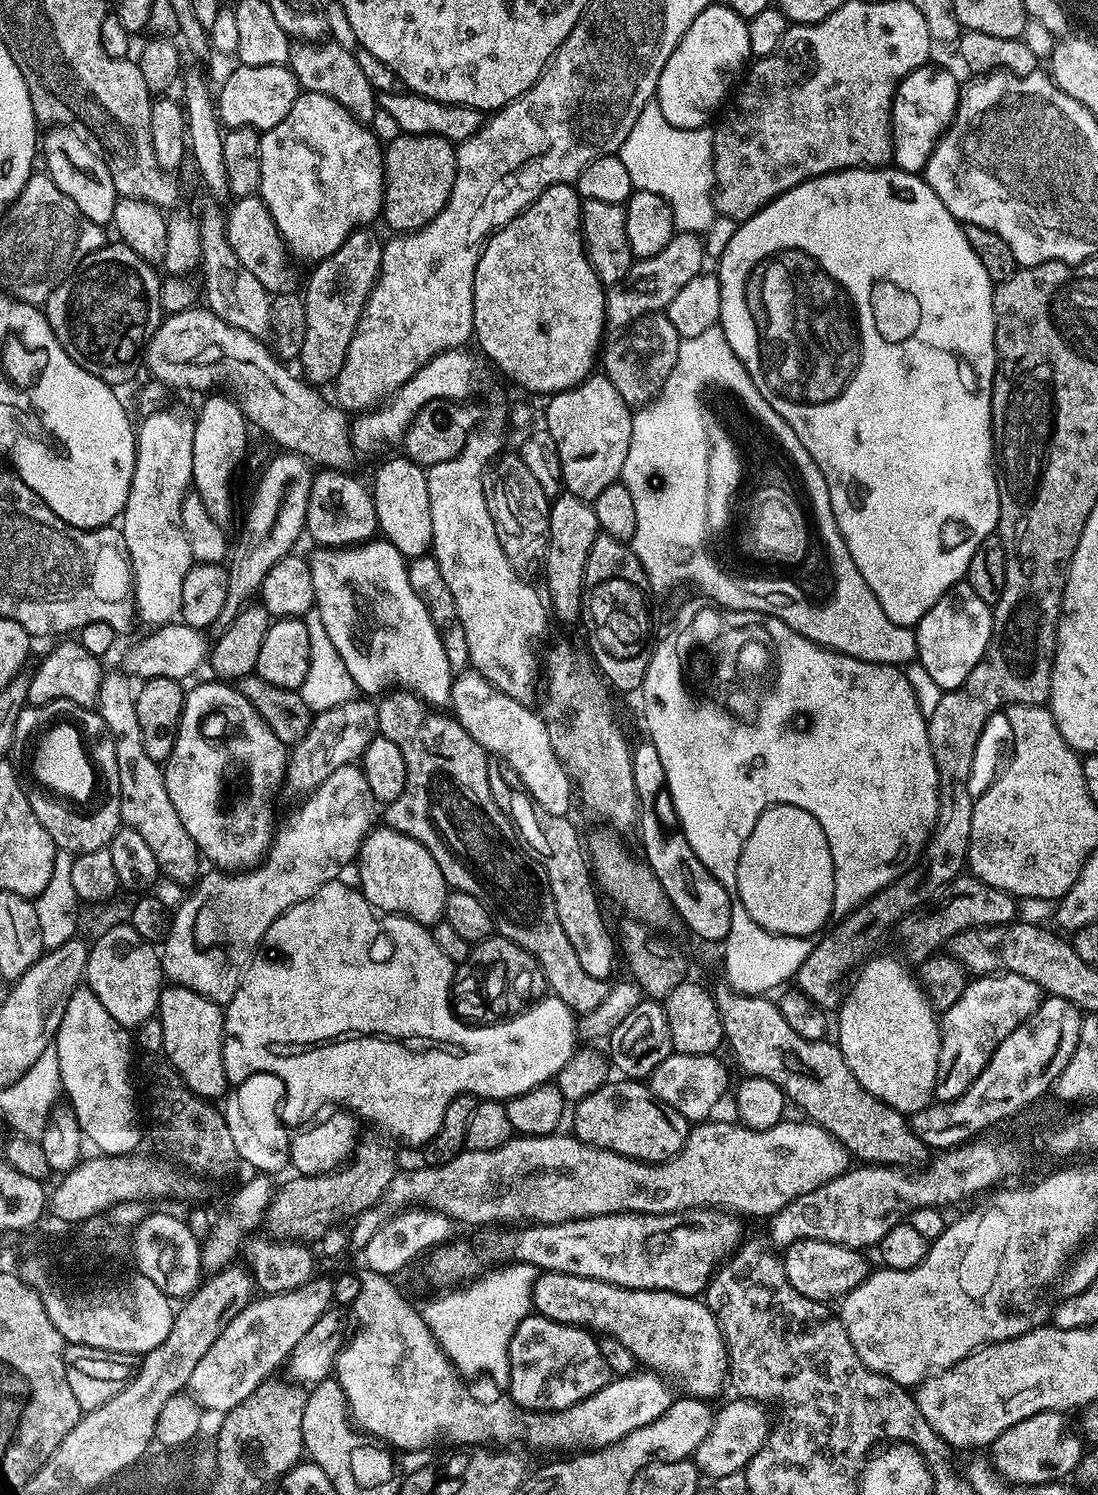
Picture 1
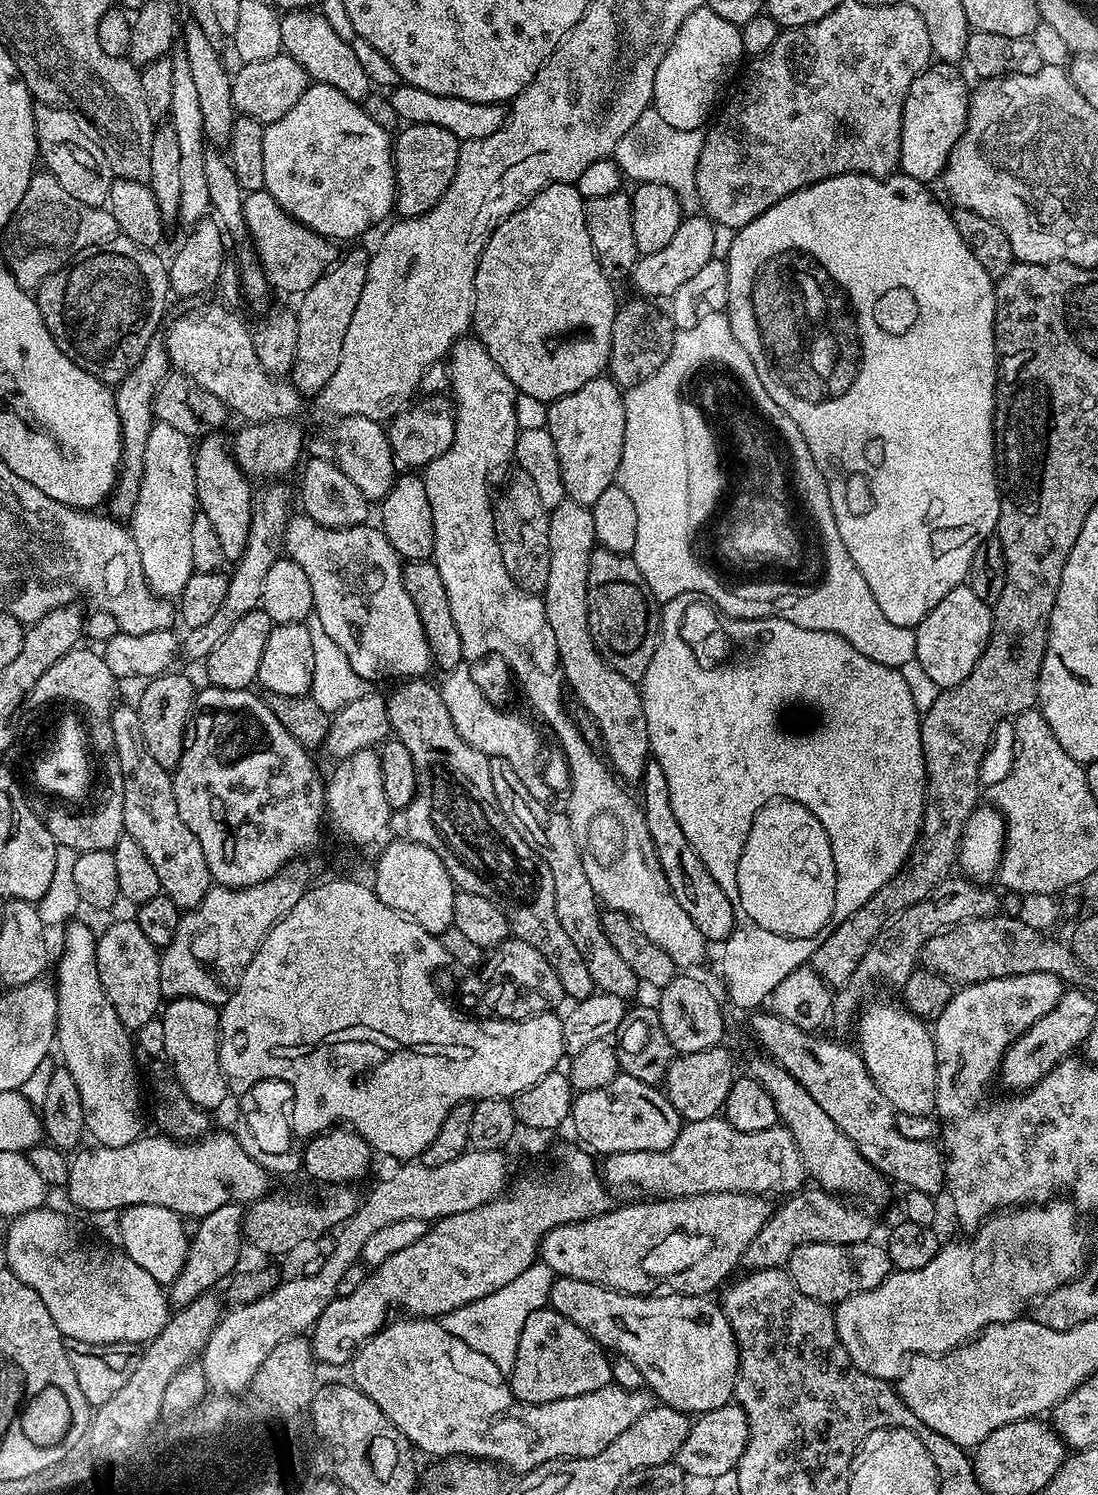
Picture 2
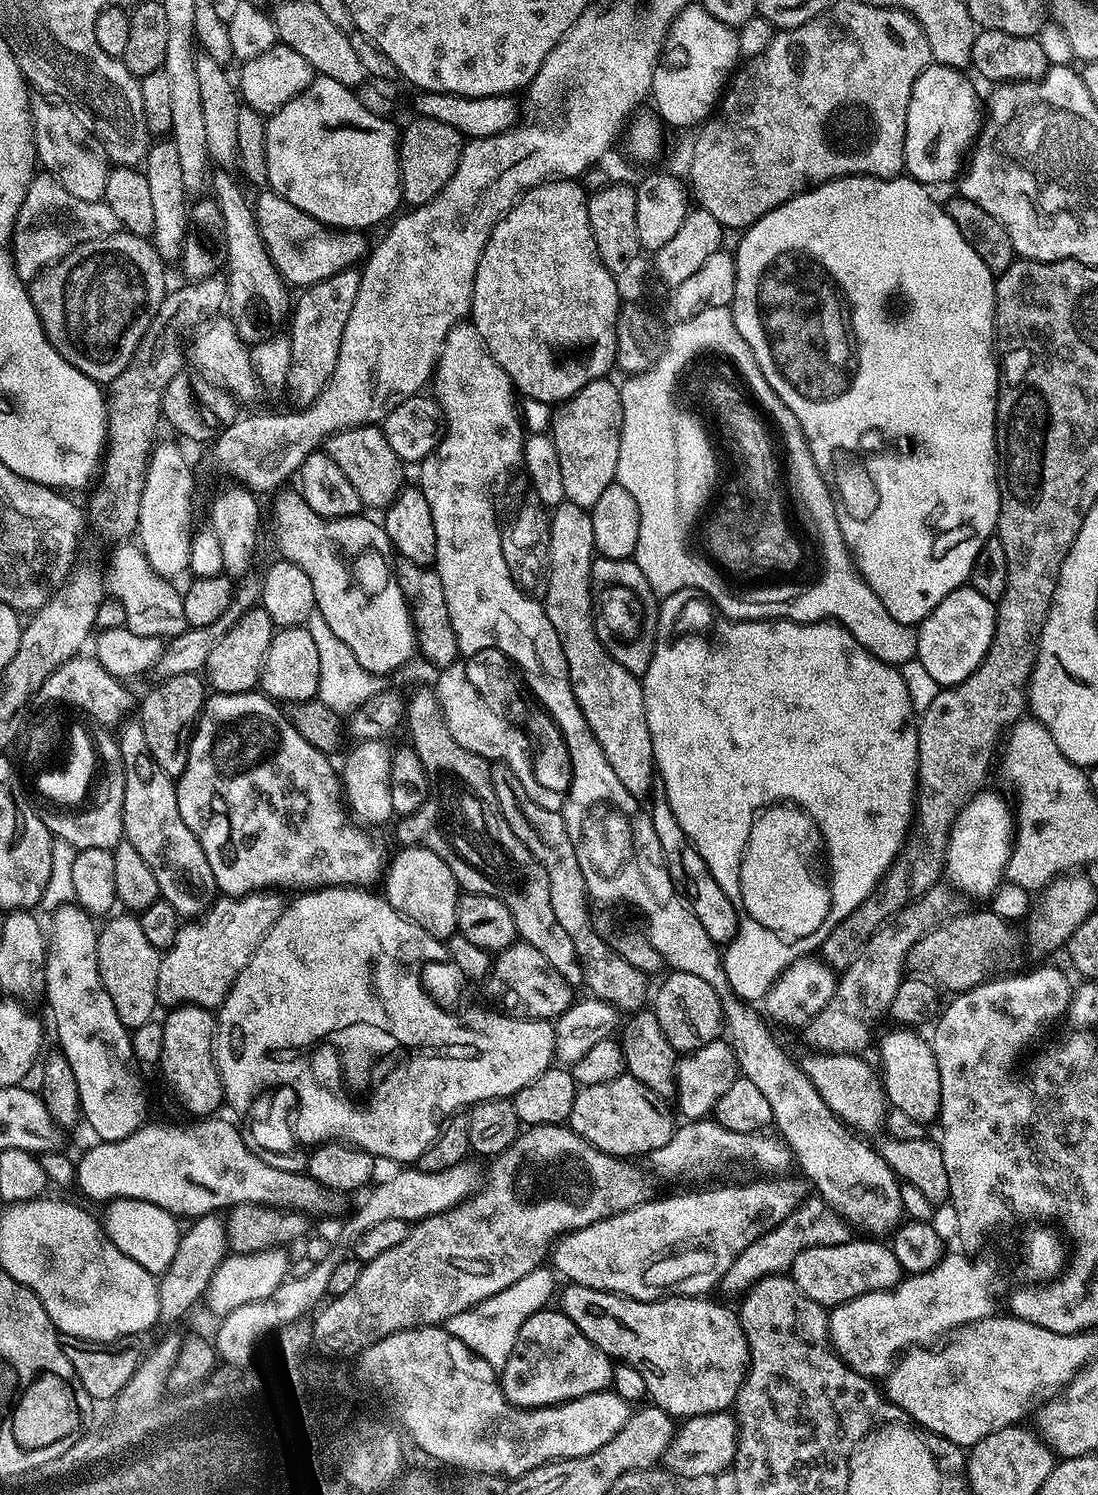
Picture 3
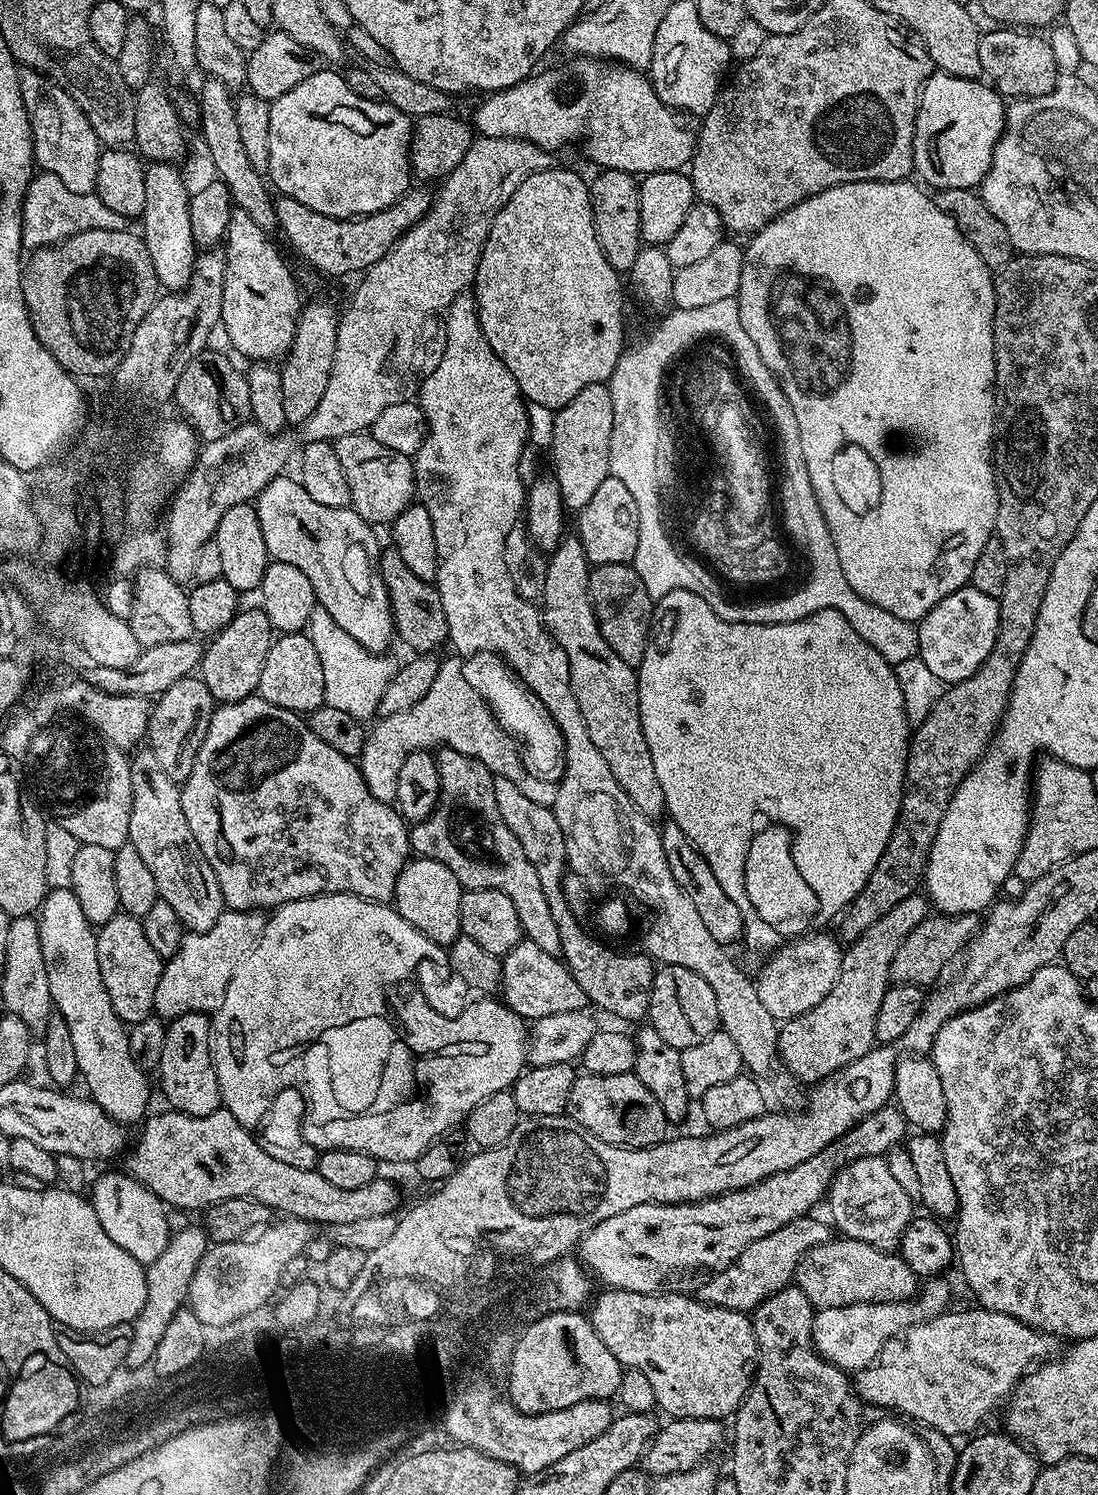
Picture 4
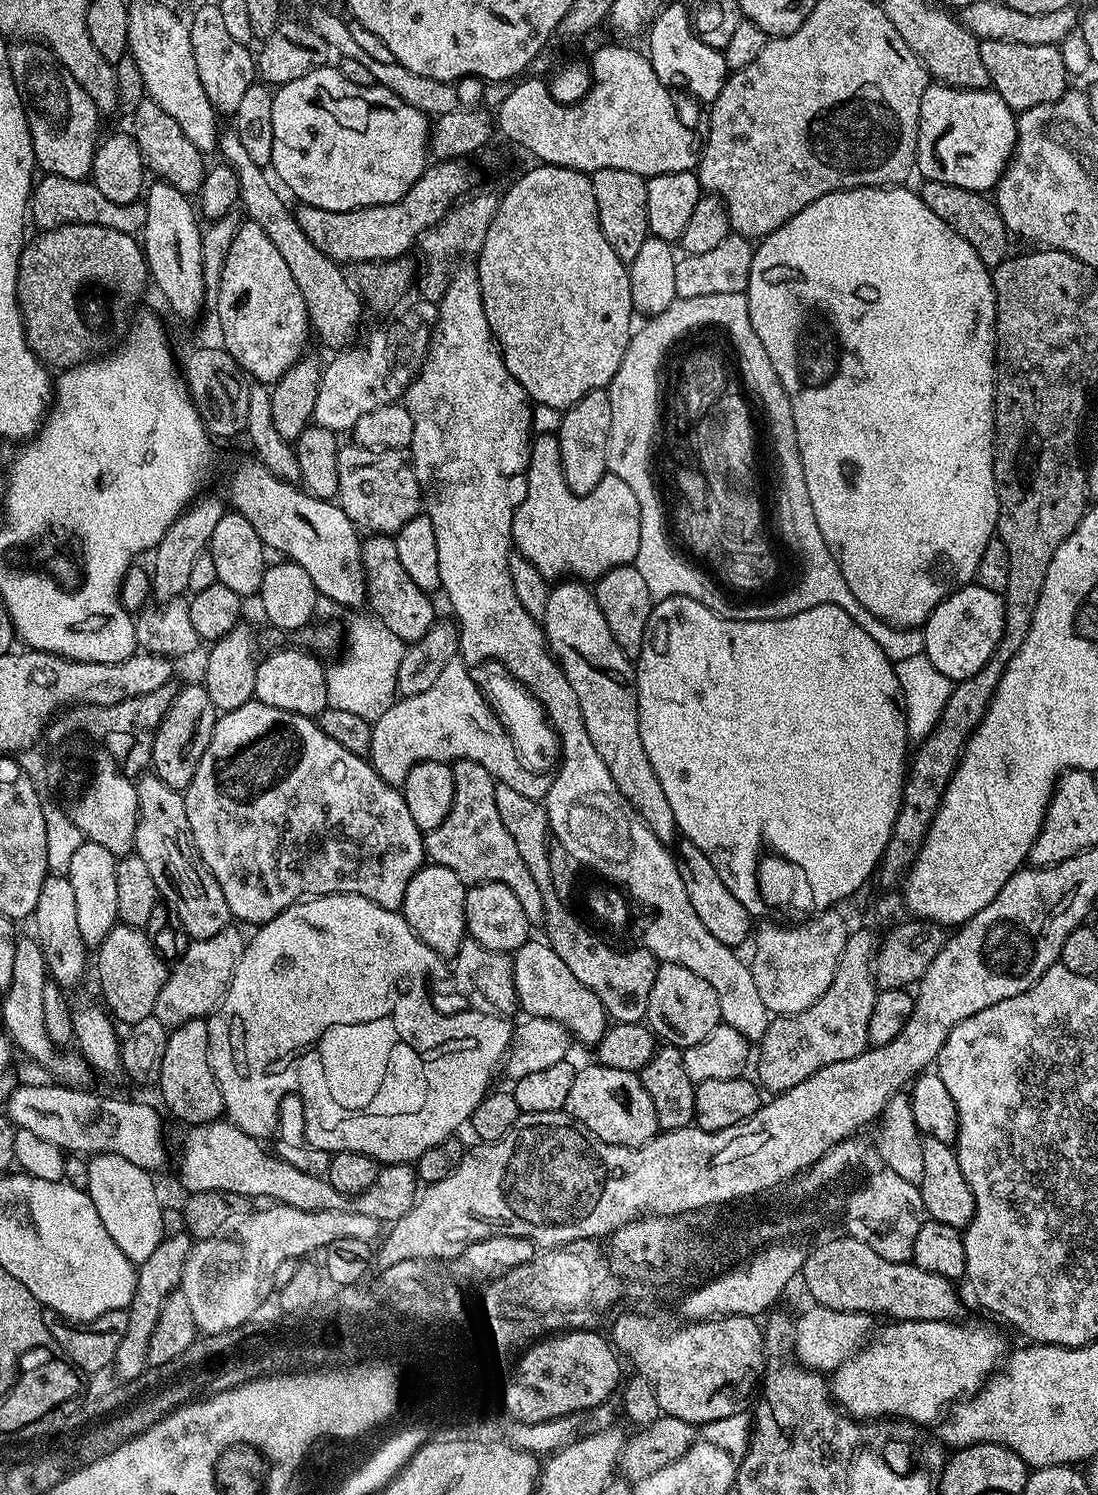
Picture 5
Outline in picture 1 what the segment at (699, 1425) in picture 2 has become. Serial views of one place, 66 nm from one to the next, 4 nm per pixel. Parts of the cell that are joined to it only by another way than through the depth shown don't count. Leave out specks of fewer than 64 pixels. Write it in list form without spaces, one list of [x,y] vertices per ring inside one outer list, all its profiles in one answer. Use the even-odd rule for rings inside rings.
[[[732,1398],[732,1401],[725,1406],[721,1412],[715,1413],[710,1432],[706,1434],[706,1438],[702,1438],[702,1442],[698,1446],[698,1450],[694,1453],[694,1463],[705,1477],[717,1478],[726,1474],[734,1474],[735,1472],[743,1472],[752,1460],[754,1454],[758,1454],[758,1450],[763,1446],[764,1439],[768,1437],[770,1427],[770,1418],[764,1414],[765,1409],[757,1404],[755,1400],[746,1400],[743,1398]]]

